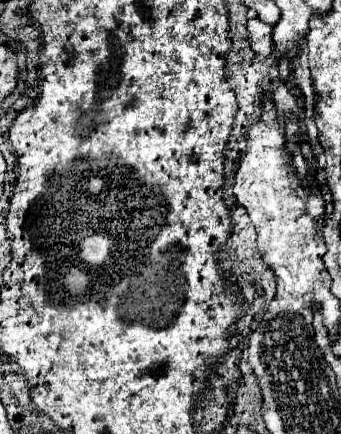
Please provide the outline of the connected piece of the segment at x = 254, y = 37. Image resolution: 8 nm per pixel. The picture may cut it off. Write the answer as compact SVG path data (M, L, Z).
M257 17L249 19L247 23L247 39L249 39L249 45L255 53L259 55L265 55L269 57L273 53L273 45L271 45L271 25L259 21Z

